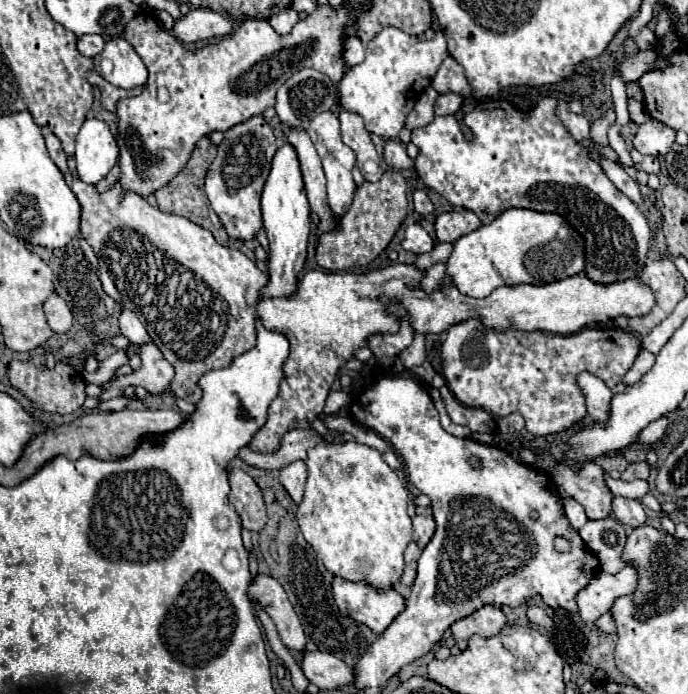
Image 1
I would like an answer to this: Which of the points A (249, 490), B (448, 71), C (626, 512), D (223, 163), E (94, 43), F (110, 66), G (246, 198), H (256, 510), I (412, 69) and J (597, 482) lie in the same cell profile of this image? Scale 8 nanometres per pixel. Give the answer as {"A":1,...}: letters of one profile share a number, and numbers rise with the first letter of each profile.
{"A":1,"B":2,"C":3,"D":4,"E":5,"F":6,"G":4,"H":1,"I":7,"J":8}

